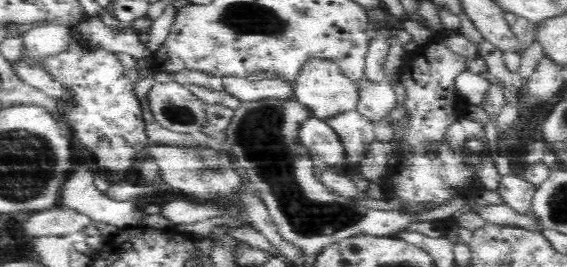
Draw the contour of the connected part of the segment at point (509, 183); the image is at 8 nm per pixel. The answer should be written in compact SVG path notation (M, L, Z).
M504 175L497 192L505 200L505 204L517 213L532 213L533 197L537 190L536 186L523 176Z

